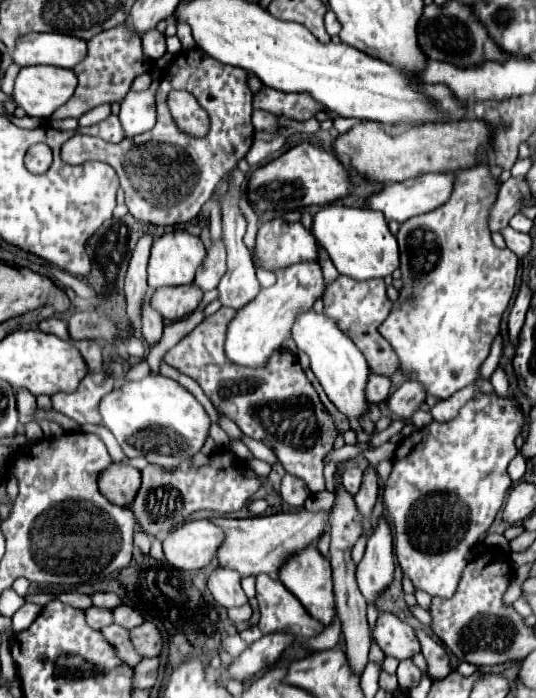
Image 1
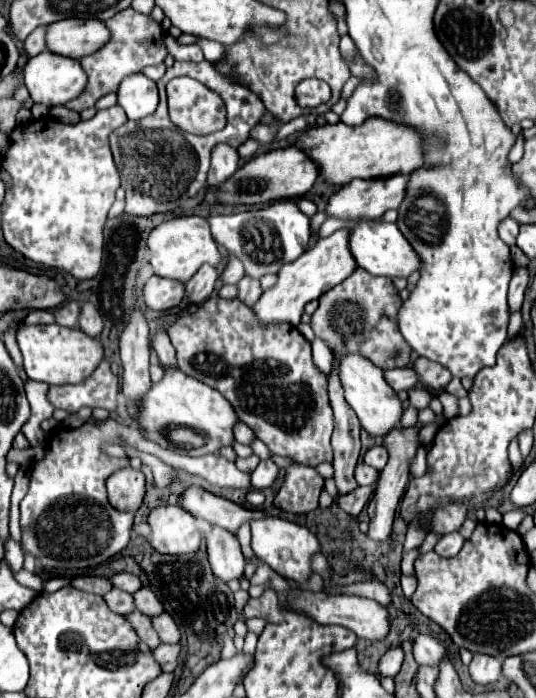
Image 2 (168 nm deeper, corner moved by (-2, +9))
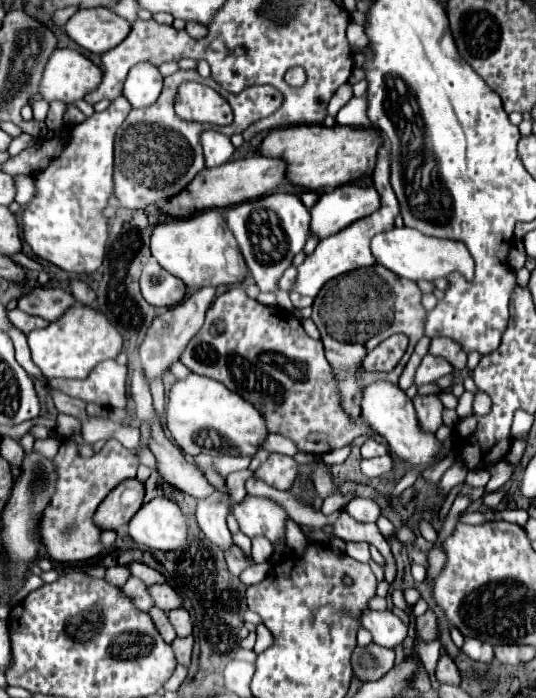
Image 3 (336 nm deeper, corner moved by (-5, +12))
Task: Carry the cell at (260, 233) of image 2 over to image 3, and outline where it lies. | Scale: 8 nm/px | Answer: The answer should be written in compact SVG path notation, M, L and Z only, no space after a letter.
M274 192L270 196L262 196L258 200L236 204L226 212L226 222L236 236L236 242L246 258L252 278L262 292L278 294L278 280L284 270L292 264L292 258L304 248L308 240L308 224L310 212L302 204L296 194L290 192Z

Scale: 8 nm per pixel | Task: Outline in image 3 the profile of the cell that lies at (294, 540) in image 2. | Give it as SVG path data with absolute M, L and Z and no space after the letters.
M246 494L242 502L232 502L230 512L246 536L266 536L272 544L284 540L284 522L288 516L274 500Z

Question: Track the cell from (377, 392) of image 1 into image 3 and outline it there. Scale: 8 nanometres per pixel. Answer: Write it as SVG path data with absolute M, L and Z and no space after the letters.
M426 354L422 358L422 364L416 372L416 378L414 378L414 384L422 386L422 384L428 384L428 382L436 382L440 376L444 374L450 374L454 368L450 368L450 364L446 364L446 360L442 360L440 356L430 356Z

